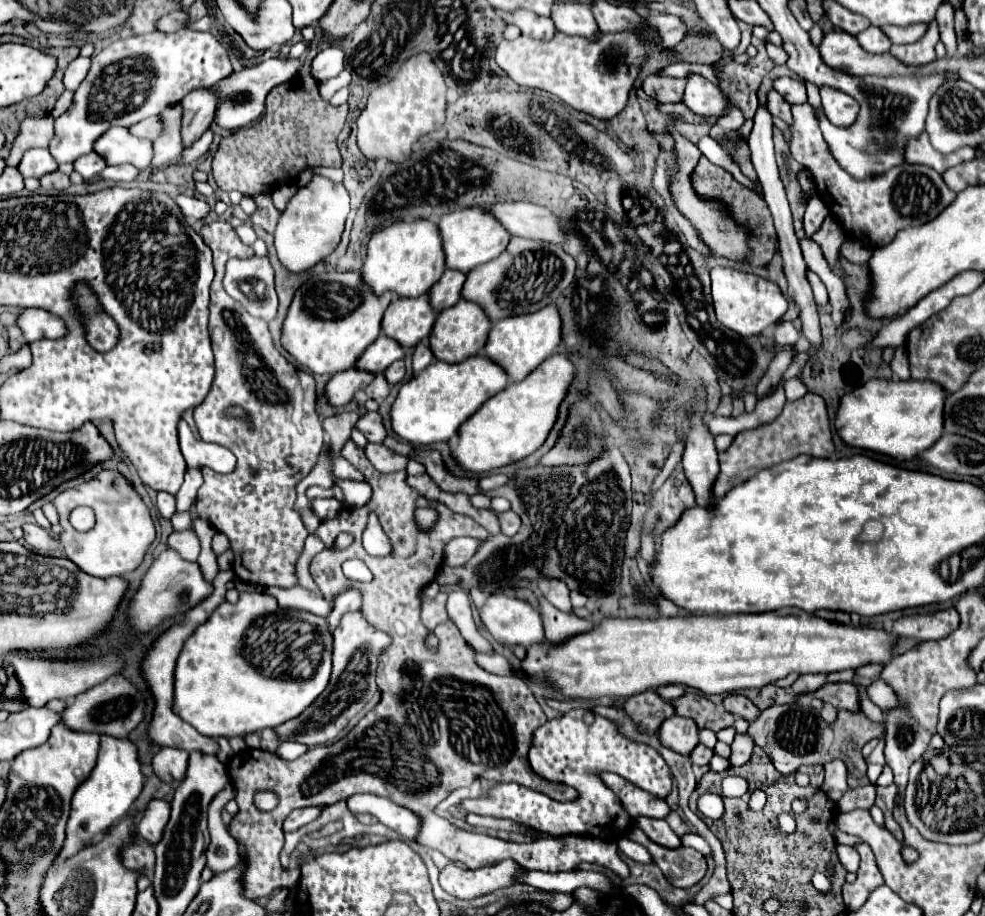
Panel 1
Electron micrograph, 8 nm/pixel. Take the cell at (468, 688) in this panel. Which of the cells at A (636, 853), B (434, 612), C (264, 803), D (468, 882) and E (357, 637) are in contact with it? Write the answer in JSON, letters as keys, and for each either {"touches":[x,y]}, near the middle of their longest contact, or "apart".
{"A":{"touches":[618,847]},"B":{"touches":[420,613]},"C":{"touches":[275,794]},"D":{"touches":[489,865]},"E":{"touches":[383,651]}}

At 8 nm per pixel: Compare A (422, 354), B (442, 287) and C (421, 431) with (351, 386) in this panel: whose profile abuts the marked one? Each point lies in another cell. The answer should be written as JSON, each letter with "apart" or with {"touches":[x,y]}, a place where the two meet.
{"A":"apart","B":"apart","C":"apart"}

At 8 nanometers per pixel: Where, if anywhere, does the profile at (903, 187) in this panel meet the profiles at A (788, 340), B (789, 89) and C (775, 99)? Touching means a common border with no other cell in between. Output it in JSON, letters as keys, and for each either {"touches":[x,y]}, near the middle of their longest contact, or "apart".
{"A":"apart","B":{"touches":[798,103]},"C":{"touches":[791,116]}}

